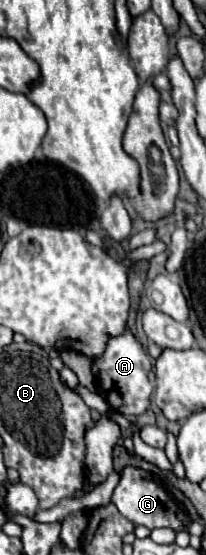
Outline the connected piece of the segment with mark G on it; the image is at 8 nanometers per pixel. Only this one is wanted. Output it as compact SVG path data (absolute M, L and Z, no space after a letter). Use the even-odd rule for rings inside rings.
M126 467L120 475L120 483L114 489L112 495L112 503L120 509L120 513L124 517L128 517L134 525L146 525L148 529L156 529L156 527L172 527L176 531L186 529L186 523L190 521L190 517L184 513L184 509L172 499L172 495L166 491L166 487L152 475L146 471L140 471L136 467Z

